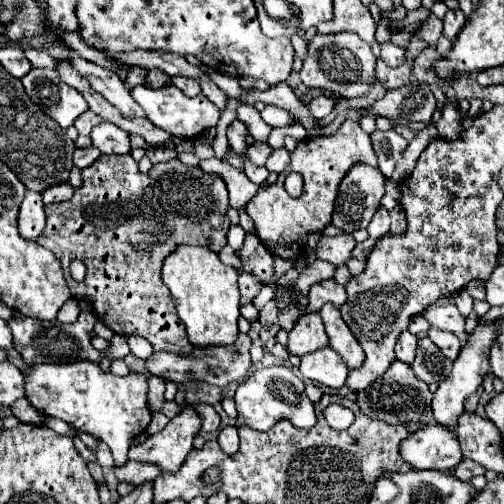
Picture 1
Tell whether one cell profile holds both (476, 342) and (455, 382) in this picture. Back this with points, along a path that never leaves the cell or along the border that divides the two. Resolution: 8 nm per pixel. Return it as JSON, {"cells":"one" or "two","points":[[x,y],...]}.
{"cells":"one","points":[[472,364]]}

